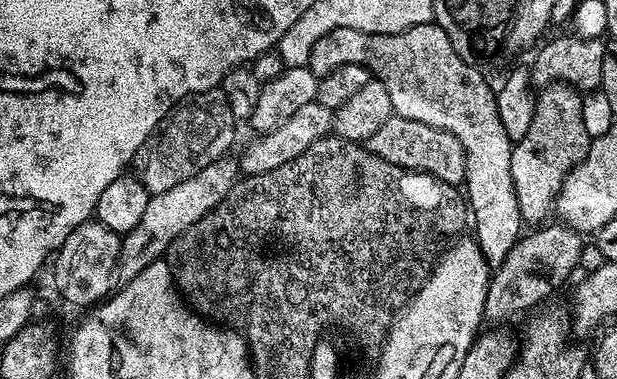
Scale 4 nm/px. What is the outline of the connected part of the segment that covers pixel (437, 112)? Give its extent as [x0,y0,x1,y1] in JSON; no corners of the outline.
[306,22,522,266]

